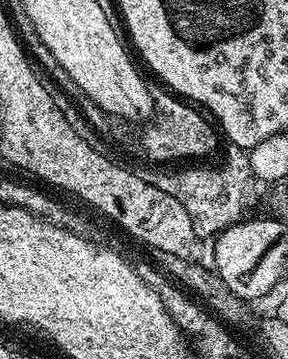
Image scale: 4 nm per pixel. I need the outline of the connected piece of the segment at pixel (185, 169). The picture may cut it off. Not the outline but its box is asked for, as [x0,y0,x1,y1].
[150,145,261,240]

